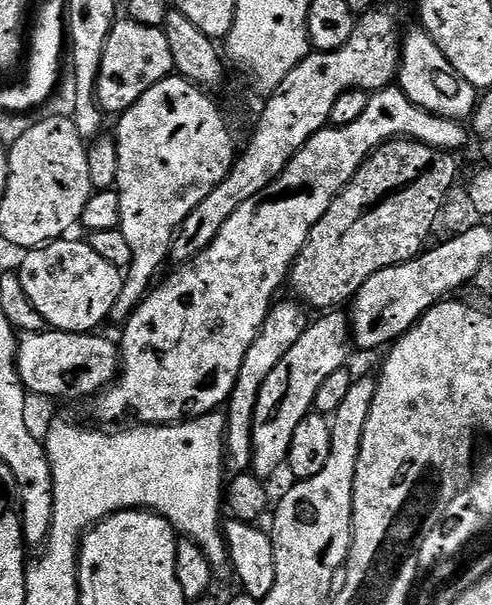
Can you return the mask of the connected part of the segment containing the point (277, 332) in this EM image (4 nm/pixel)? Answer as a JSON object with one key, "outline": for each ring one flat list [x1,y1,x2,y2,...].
{"outline":[[279,301,272,306,261,325,258,337,253,341,253,345,249,345,249,353,245,353,245,361,241,365,237,385,233,389,231,398,225,404,227,416,225,463,235,473,248,470,251,466,253,417,257,409,257,397,261,393,261,385,265,385,265,377,269,377,269,373,273,373,277,361,281,361,281,357,285,357,285,353,289,353,289,349,293,349,293,345,297,345,301,333,305,333,309,322,309,316,306,315,308,312,298,302,290,302]]}

